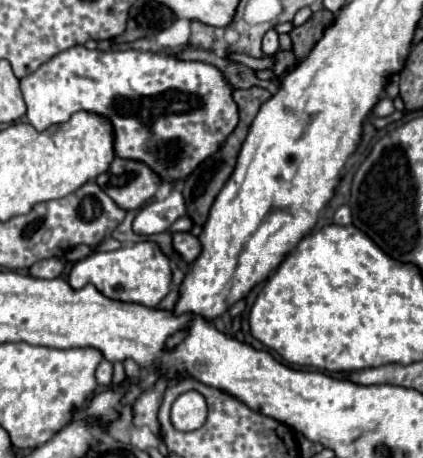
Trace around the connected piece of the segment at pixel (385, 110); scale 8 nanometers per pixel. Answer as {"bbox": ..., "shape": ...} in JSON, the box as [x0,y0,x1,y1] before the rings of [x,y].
{"bbox":[373,97,395,117],"shape":[[[381,97],[379,103],[377,103],[375,109],[373,109],[373,113],[375,113],[377,117],[387,117],[387,115],[391,115],[393,111],[395,111],[395,107],[393,107],[393,101],[391,101],[389,97]]]}

